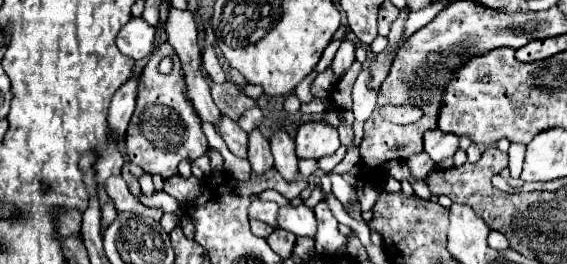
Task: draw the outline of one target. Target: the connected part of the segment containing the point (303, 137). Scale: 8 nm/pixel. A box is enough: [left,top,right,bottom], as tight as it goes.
[294,120,340,160]

